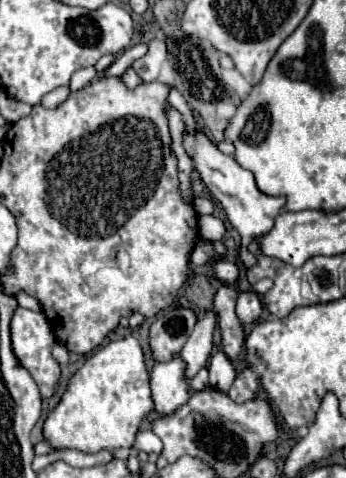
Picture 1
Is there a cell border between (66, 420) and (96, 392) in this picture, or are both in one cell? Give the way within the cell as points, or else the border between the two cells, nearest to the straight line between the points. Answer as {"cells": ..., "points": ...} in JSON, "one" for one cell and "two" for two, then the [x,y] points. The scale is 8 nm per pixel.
{"cells":"one","points":[[77,418]]}

